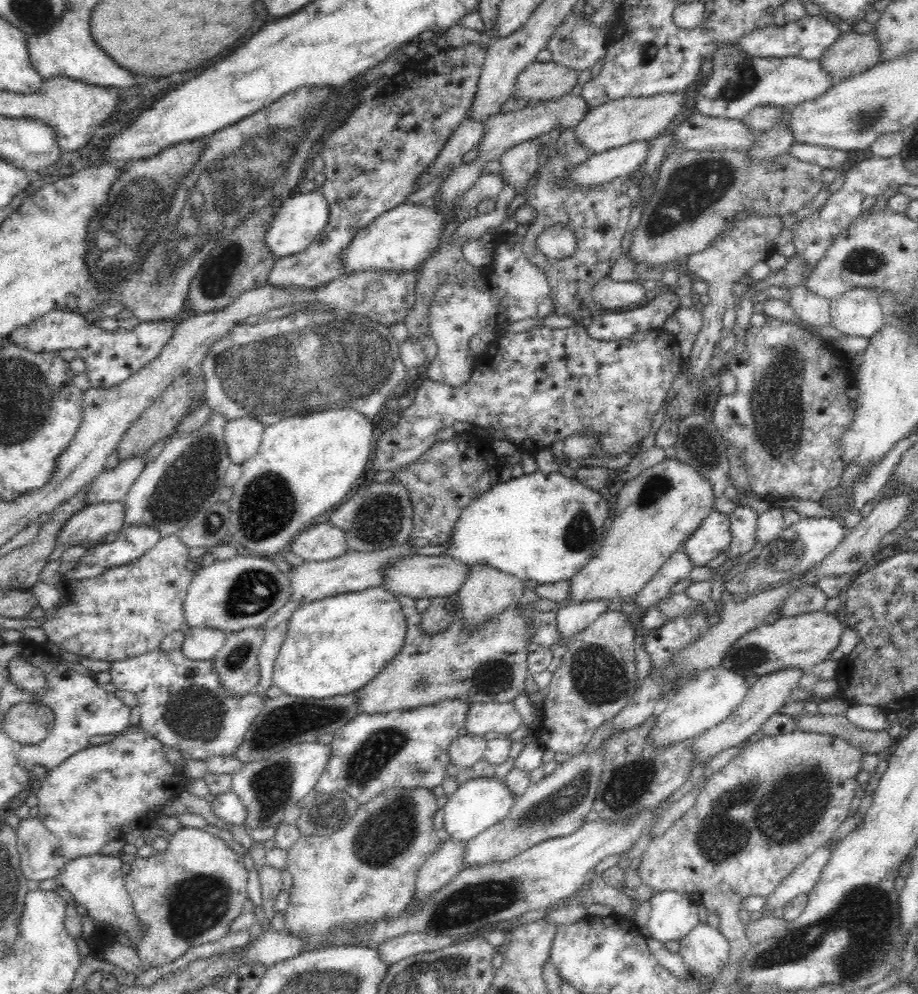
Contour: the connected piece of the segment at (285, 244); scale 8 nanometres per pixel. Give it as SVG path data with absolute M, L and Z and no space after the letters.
M317 189L308 193L295 191L290 197L277 204L271 226L265 233L265 242L277 258L293 255L312 244L312 241L324 232L328 221L329 204L322 190Z

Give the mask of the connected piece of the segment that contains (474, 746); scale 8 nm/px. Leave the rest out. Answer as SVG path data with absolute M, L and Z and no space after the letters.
M465 735L455 738L449 746L451 764L459 769L470 768L483 758L487 740L483 735Z

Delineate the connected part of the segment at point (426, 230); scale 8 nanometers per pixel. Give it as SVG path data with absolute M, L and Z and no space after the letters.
M402 203L383 212L365 228L352 236L350 244L342 248L340 263L344 273L364 271L398 271L405 273L417 270L434 252L434 246L440 242L440 236L447 227L446 216L438 208L422 204Z

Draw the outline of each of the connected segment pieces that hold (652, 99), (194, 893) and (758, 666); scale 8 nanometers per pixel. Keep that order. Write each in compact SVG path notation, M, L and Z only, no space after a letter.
M684 92L664 94L662 96L642 96L642 98L620 98L610 100L596 108L590 108L588 114L572 129L576 143L586 147L590 154L598 154L612 147L620 147L639 140L651 140L666 133L668 124L684 104Z
M182 827L178 829L174 834L168 836L168 846L165 850L160 851L153 858L134 857L130 863L130 870L128 870L124 877L124 886L127 888L130 895L134 911L138 914L138 921L142 925L146 925L146 931L142 934L142 940L138 944L138 957L142 961L144 967L161 966L168 962L173 962L177 957L184 955L191 947L214 941L225 937L228 933L228 926L230 923L241 914L242 906L244 902L249 899L248 896L248 871L244 869L244 858L238 856L234 850L232 850L223 839L216 837L215 835L202 828L186 828Z
M822 611L804 613L798 616L780 617L772 624L762 623L758 628L753 628L750 632L746 632L744 636L740 636L726 652L722 658L721 666L728 670L742 674L745 677L748 675L762 676L770 674L784 668L801 668L811 669L820 664L820 662L828 658L830 650L834 650L838 646L840 634L842 634L844 624L838 621L835 613L826 613Z

